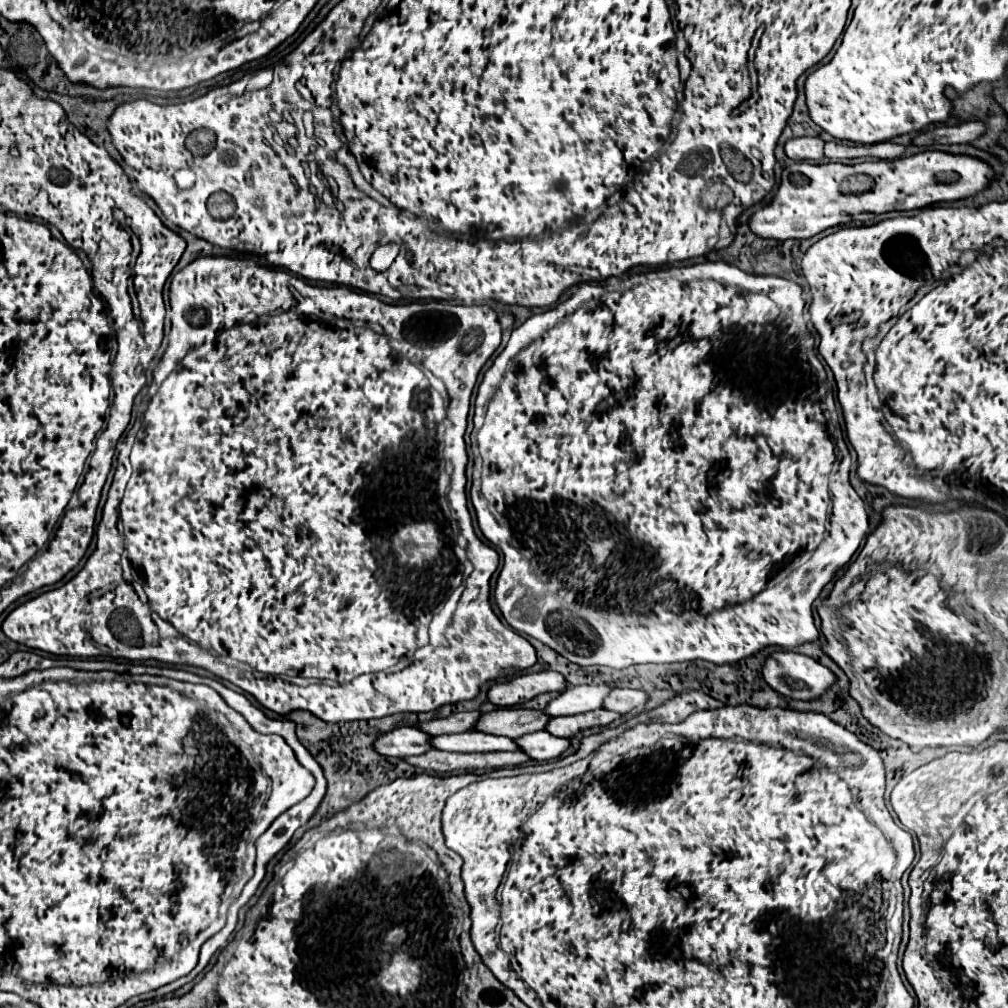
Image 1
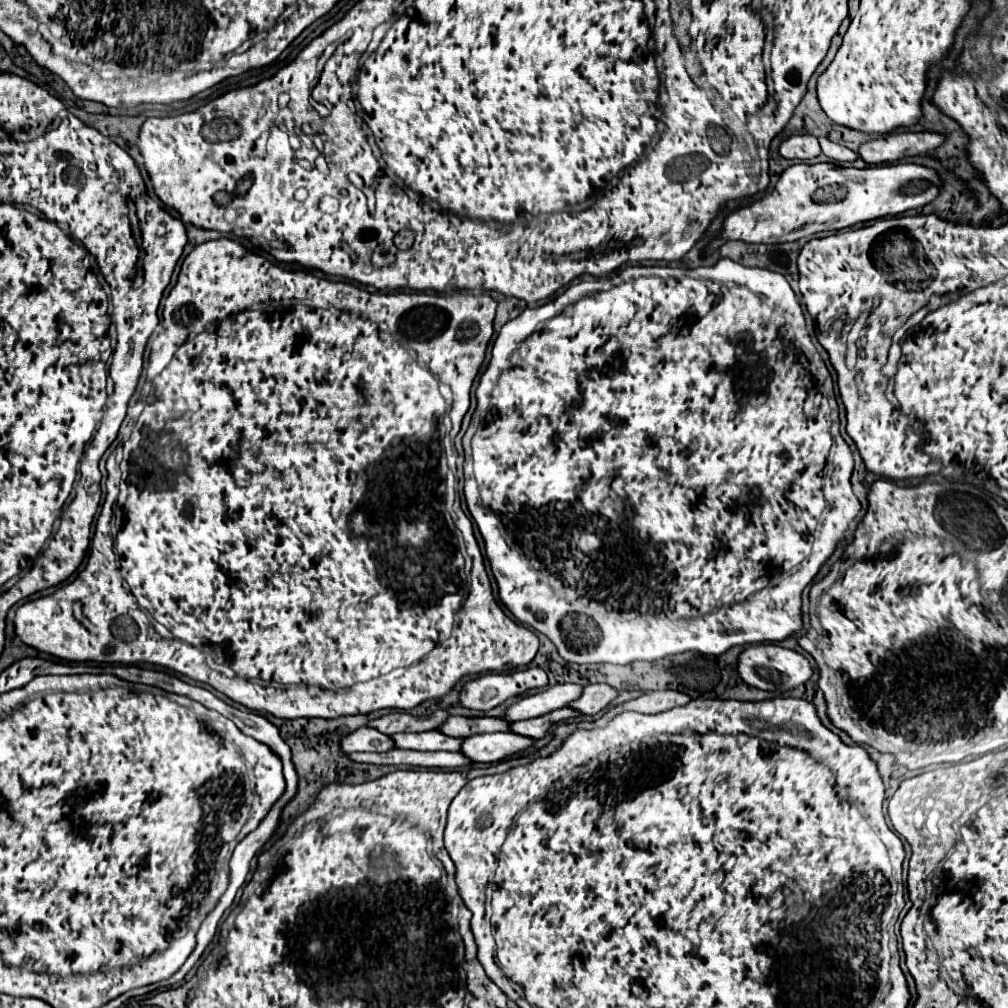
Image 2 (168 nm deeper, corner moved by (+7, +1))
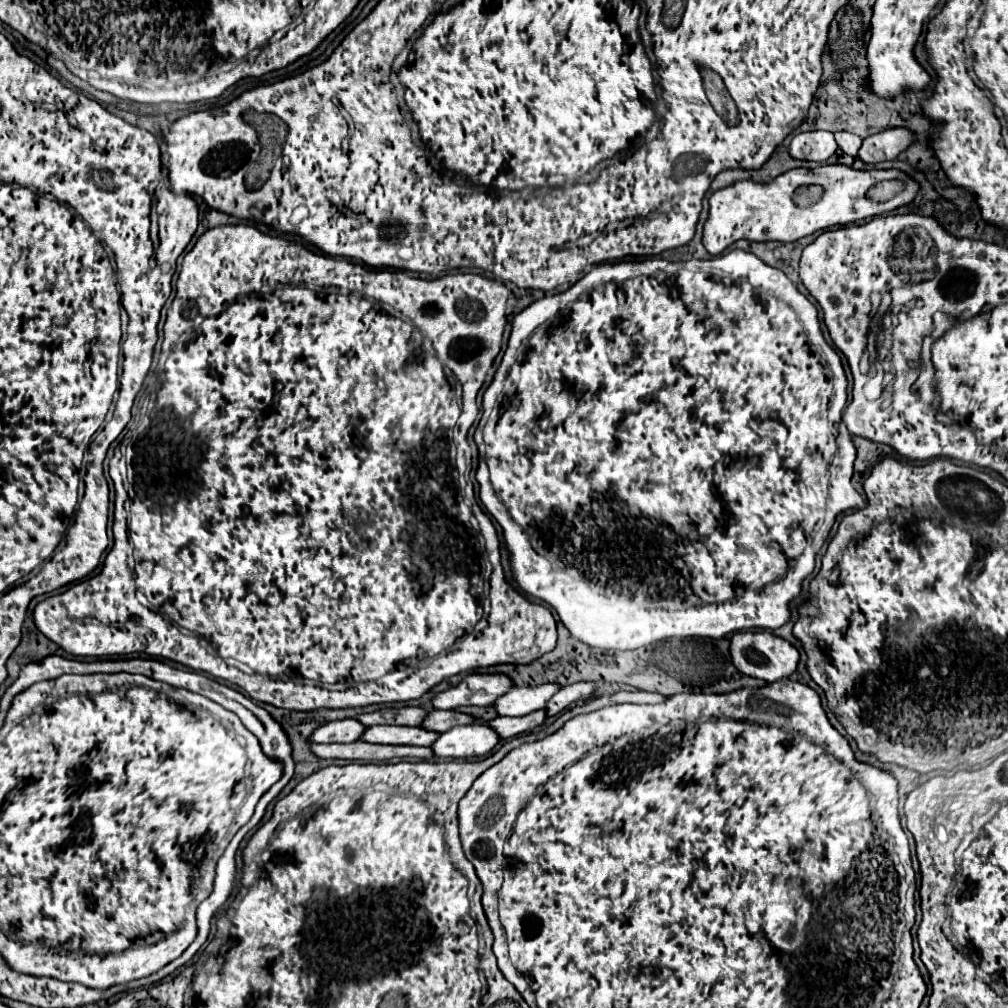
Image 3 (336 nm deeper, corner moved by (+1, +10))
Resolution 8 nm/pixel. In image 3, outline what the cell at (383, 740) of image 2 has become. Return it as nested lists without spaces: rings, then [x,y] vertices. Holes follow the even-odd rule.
[[[354,718],[334,720],[334,722],[326,722],[320,728],[316,728],[308,740],[316,742],[316,744],[324,744],[324,742],[356,742],[360,732],[364,732],[364,726]]]

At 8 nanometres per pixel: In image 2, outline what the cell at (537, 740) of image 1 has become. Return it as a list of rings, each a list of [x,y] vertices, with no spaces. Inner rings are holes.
[[[486,733],[464,739],[462,753],[474,763],[498,763],[534,747],[534,739],[518,733]]]

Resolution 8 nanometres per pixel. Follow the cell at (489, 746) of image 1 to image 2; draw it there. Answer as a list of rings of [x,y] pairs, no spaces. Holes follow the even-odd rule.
[[[424,731],[424,733],[396,733],[394,745],[398,749],[414,751],[460,751],[462,737],[450,737],[442,731]]]

